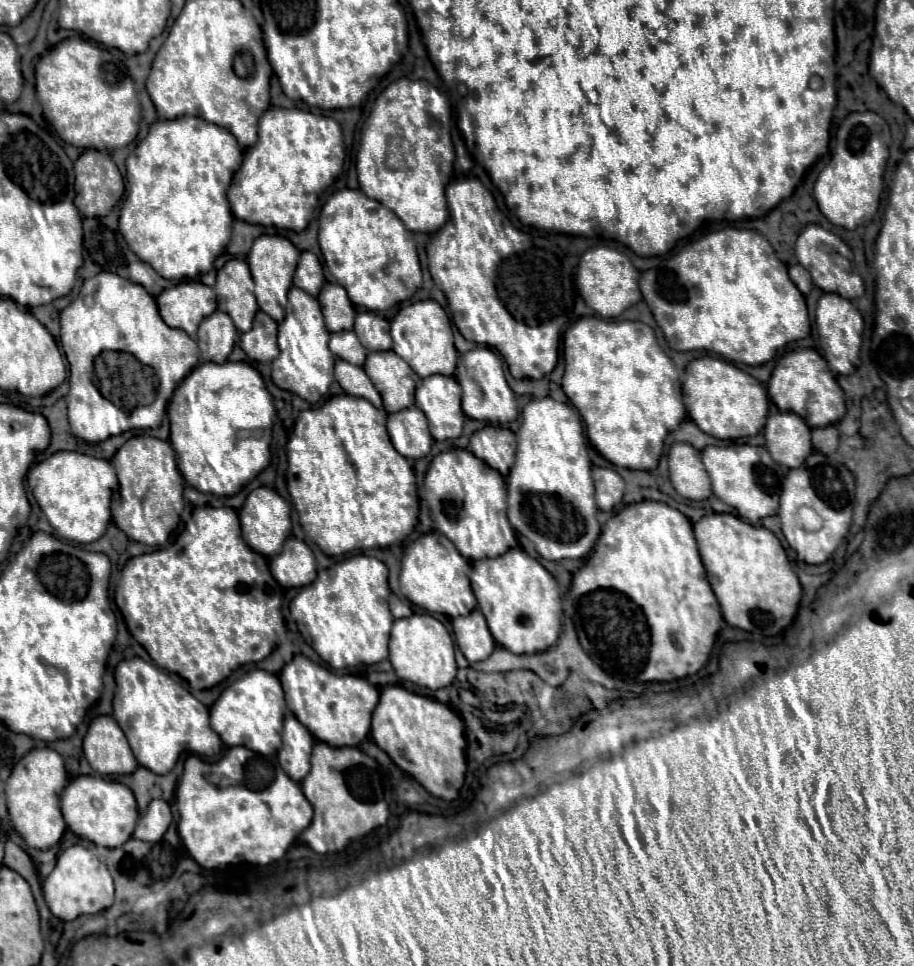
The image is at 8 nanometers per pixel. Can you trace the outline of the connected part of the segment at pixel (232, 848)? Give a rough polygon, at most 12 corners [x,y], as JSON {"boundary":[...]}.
{"boundary":[[243,746],[185,760],[179,838],[207,870],[279,862],[313,806]]}

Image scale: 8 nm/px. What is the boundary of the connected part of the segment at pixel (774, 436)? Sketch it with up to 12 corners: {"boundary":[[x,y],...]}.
{"boundary":[[775,412],[765,424],[773,460],[799,468],[813,452],[811,428]]}

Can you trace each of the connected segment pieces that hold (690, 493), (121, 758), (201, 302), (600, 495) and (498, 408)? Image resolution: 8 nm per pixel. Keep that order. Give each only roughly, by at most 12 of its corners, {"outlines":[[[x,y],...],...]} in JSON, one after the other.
{"outlines":[[[691,444],[669,454],[669,478],[679,496],[705,500],[709,474]],[[113,716],[89,724],[83,752],[101,776],[139,766]],[[181,282],[157,296],[167,326],[195,338],[217,310],[213,288]],[[593,468],[597,508],[613,510],[623,498],[623,478]],[[491,348],[459,356],[455,378],[467,418],[517,418],[499,356]]]}

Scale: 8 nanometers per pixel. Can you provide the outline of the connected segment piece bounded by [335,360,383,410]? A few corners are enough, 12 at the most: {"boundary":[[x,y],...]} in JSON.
{"boundary":[[335,362],[335,378],[345,394],[383,410],[381,396],[361,366]]}

